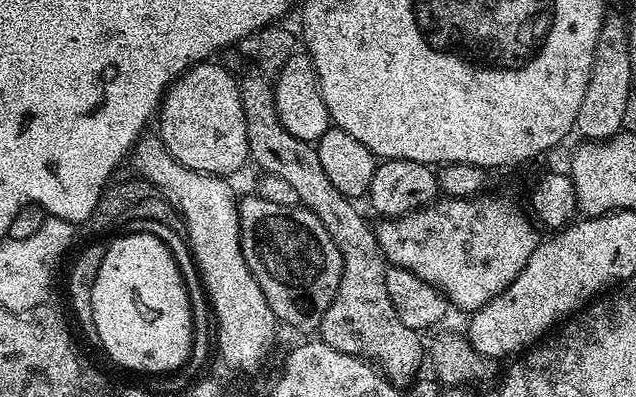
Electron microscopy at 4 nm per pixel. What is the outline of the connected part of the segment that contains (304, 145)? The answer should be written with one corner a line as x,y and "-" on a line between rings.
258,70
247,72
244,76
240,75
238,82
241,102
245,110
247,151
253,164
255,160
256,166
264,168
263,172
266,175
284,179
285,182
289,182
293,186
294,190
297,190
302,207
308,208
310,212
317,214
317,218
321,218
325,230
329,230
337,250
343,256
341,282
337,286
337,294
333,298
329,310
325,310
325,314
321,318
317,329
318,339
347,354
362,356
368,362
379,360
380,366
384,368
380,369
392,381
410,381
416,375
414,372
419,368
419,359
422,356
424,359
425,344
419,341
421,339
420,333
405,326
405,322
401,322
401,318
397,318
397,310
393,310
393,302
389,298
389,286
385,286
389,264
384,257
383,249
379,247
376,229
370,228
366,218
351,205
354,203
348,196
341,190
337,190
337,186
333,186
333,182
329,182
329,174
325,174
325,169
321,167
318,147
301,138
293,138
293,134
289,134
289,130
285,130
285,126
281,124
281,118
277,114
274,83

